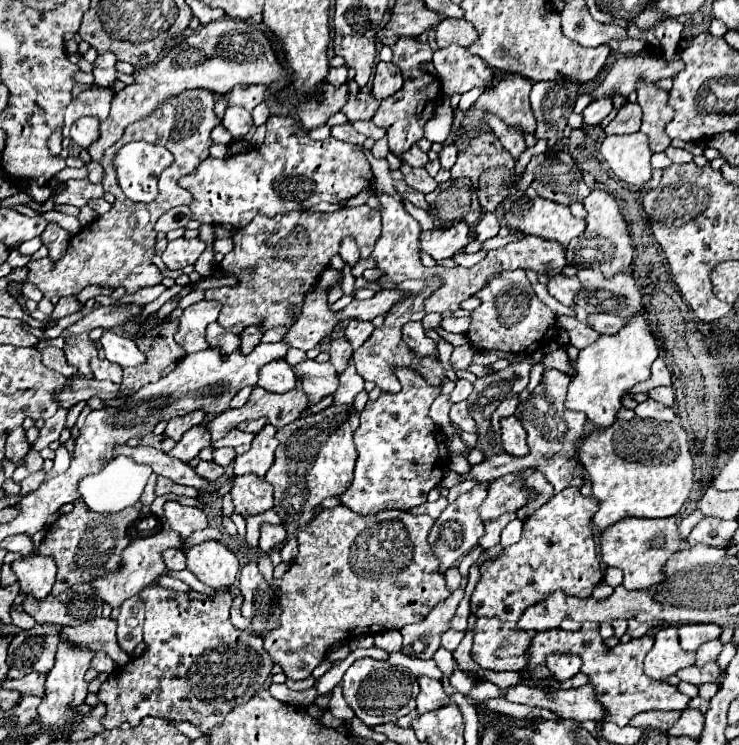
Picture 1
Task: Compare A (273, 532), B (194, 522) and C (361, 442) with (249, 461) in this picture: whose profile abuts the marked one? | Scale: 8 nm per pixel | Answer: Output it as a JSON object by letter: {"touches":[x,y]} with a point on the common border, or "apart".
{"A":"apart","B":"apart","C":"apart"}

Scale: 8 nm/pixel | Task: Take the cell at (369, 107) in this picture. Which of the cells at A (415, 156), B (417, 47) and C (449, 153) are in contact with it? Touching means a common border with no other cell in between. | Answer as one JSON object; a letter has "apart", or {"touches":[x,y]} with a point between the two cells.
{"A":"apart","B":{"touches":[376,110]},"C":"apart"}

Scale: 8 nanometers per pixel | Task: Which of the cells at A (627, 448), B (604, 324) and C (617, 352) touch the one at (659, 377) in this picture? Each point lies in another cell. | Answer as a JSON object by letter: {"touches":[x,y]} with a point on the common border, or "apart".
{"A":"apart","B":"apart","C":{"touches":[645,379]}}

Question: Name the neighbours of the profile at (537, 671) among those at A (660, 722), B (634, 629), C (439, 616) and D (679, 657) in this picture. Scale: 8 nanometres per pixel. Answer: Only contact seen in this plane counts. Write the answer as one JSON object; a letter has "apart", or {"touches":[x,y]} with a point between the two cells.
{"A":{"touches":[653,709]},"B":{"touches":[642,635]},"C":"apart","D":{"touches":[644,660]}}

